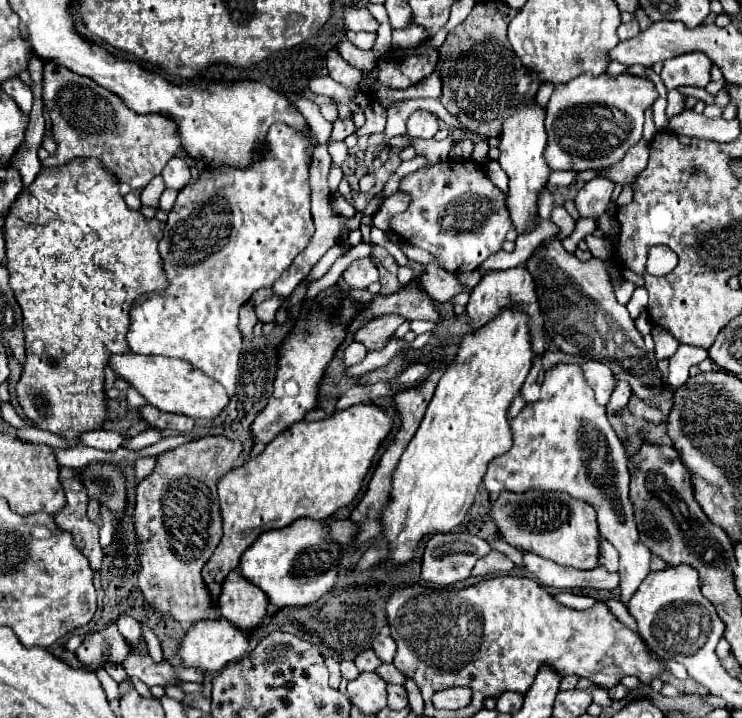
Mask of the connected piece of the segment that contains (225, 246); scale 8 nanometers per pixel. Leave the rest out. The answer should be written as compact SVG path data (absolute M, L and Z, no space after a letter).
M273 124L267 134L267 148L259 152L257 160L249 168L203 168L197 184L185 186L169 220L163 228L159 252L163 258L165 274L171 282L163 292L145 294L135 300L131 310L131 328L127 342L133 354L159 354L167 358L181 358L203 370L213 380L221 382L233 396L235 380L239 374L241 332L239 332L239 308L259 288L269 288L289 268L293 258L309 244L315 228L309 210L309 164L307 148L317 144L309 132L293 132L285 124Z

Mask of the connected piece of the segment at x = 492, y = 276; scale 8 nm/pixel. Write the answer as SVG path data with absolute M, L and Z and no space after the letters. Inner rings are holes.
M521 266L509 268L509 270L497 270L497 272L487 272L481 282L473 288L471 300L467 304L467 316L471 318L471 324L475 330L485 326L493 316L497 316L501 310L513 308L519 312L525 312L529 316L529 332L531 332L531 348L535 354L543 354L549 348L549 338L545 336L543 330L543 320L541 320L541 308L537 304L537 294L535 294L535 282L529 276L529 272Z

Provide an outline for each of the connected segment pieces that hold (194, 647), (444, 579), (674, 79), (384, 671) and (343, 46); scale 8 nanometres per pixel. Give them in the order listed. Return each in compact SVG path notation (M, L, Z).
M225 618L201 620L201 622L195 622L187 630L187 634L183 636L183 640L179 644L179 652L177 654L183 660L181 666L185 666L185 668L201 668L205 672L219 672L229 662L235 662L235 660L243 658L243 654L247 650L247 644L249 644L247 642L247 634L241 632L239 628L235 628Z
M449 532L449 534L435 534L429 538L427 546L425 546L425 554L423 554L423 568L421 568L421 576L425 582L437 584L437 586L451 586L459 580L469 578L475 562L479 558L483 558L485 554L489 554L491 546L467 532Z
M691 52L683 56L675 56L665 60L661 78L669 90L677 90L681 86L707 86L709 84L711 62L701 52Z
M381 664L375 672L377 672L387 684L403 684L403 682L405 682L405 676L403 676L393 664Z
M345 38L345 40L339 44L337 50L339 50L339 54L343 56L345 62L353 64L355 68L361 68L363 72L365 72L365 70L369 72L369 68L373 68L373 64L377 62L375 52L367 52L367 50L359 50L359 48L355 48L355 46L351 44L349 38Z

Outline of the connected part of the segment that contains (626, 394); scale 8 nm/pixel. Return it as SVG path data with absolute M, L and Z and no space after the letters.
M619 382L619 384L617 384L617 388L615 388L615 392L611 394L609 404L607 404L607 418L609 418L609 422L611 422L611 426L615 428L615 432L617 432L617 436L619 436L619 438L625 438L625 426L623 426L621 418L617 416L617 410L619 410L619 408L623 408L623 406L629 402L631 394L633 394L633 392L631 392L629 384Z

